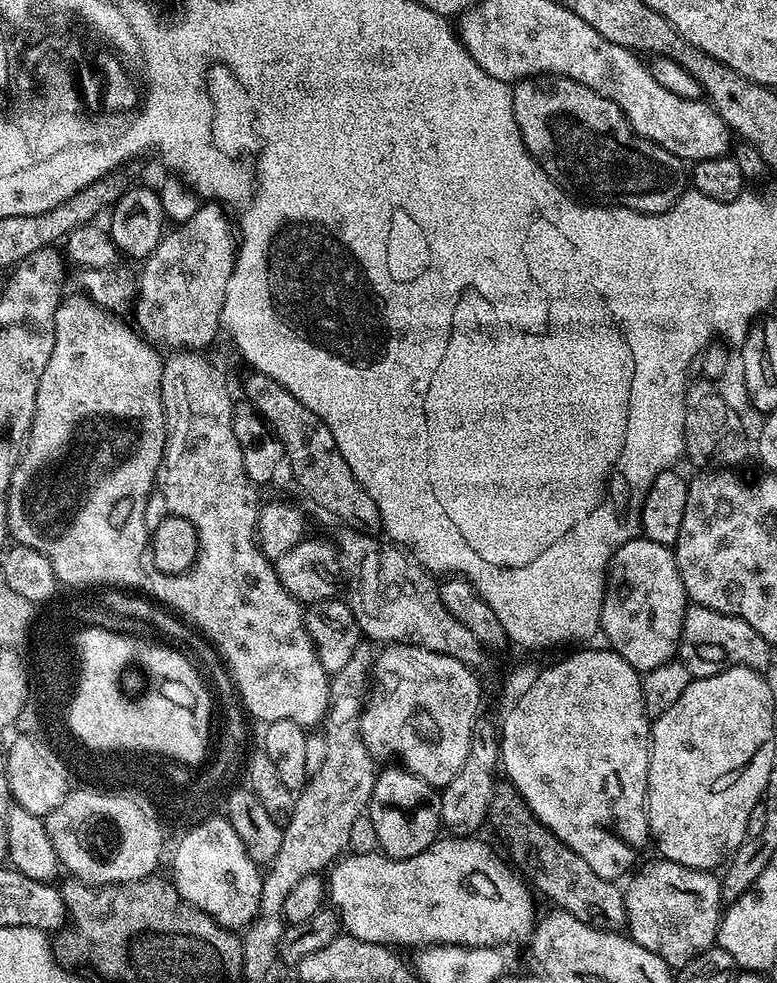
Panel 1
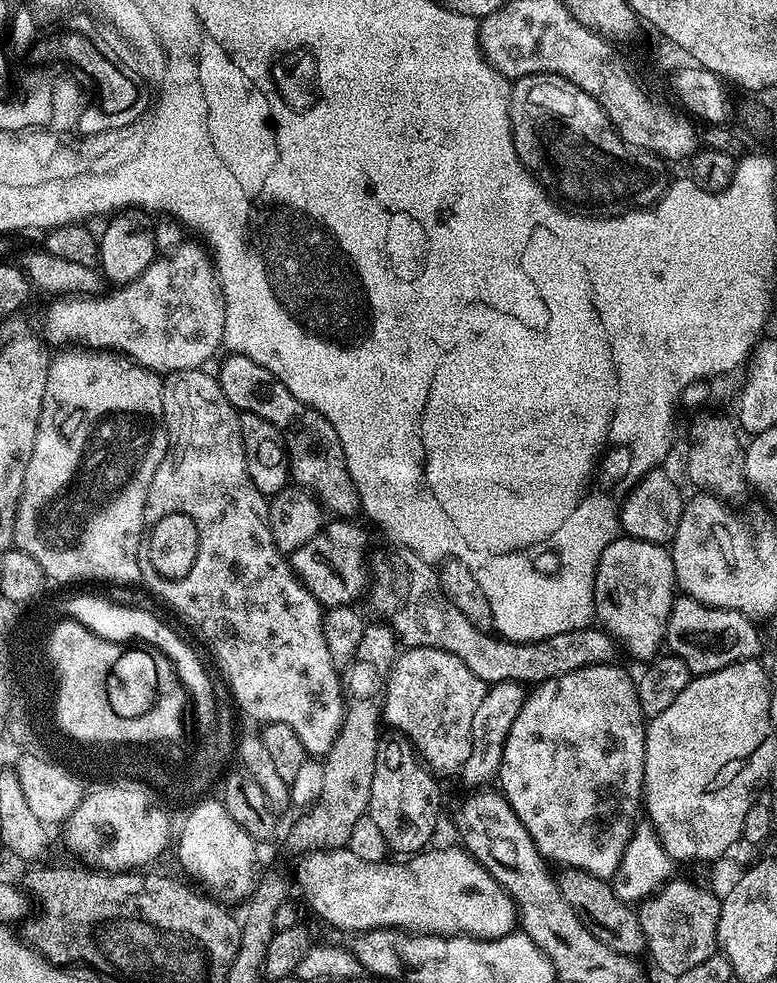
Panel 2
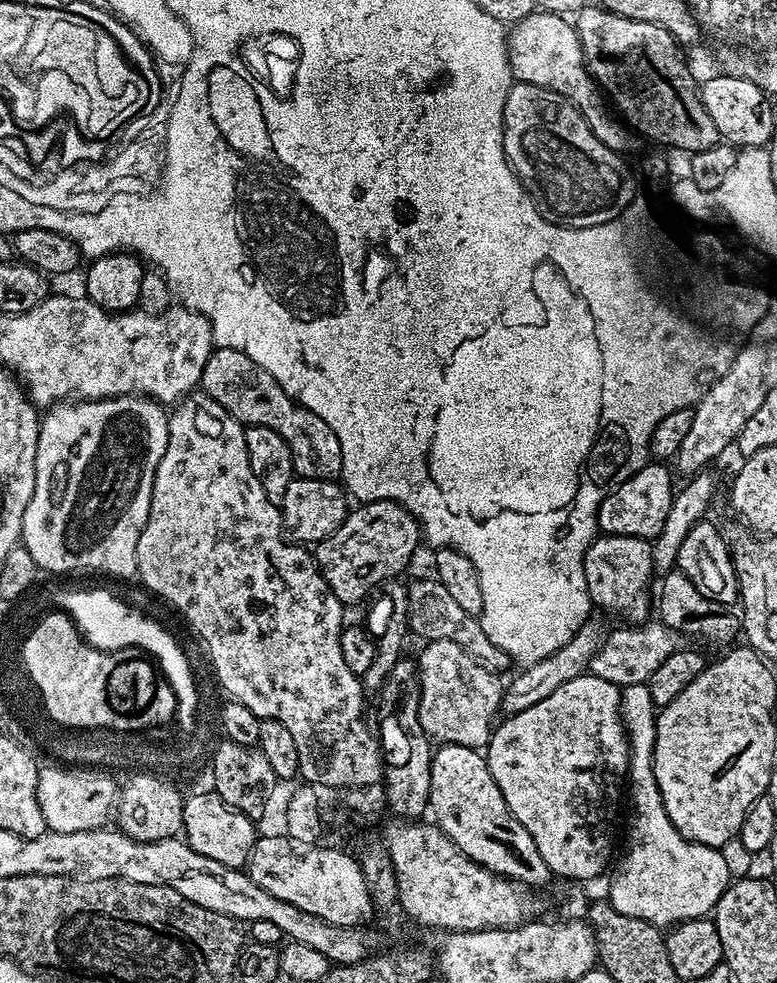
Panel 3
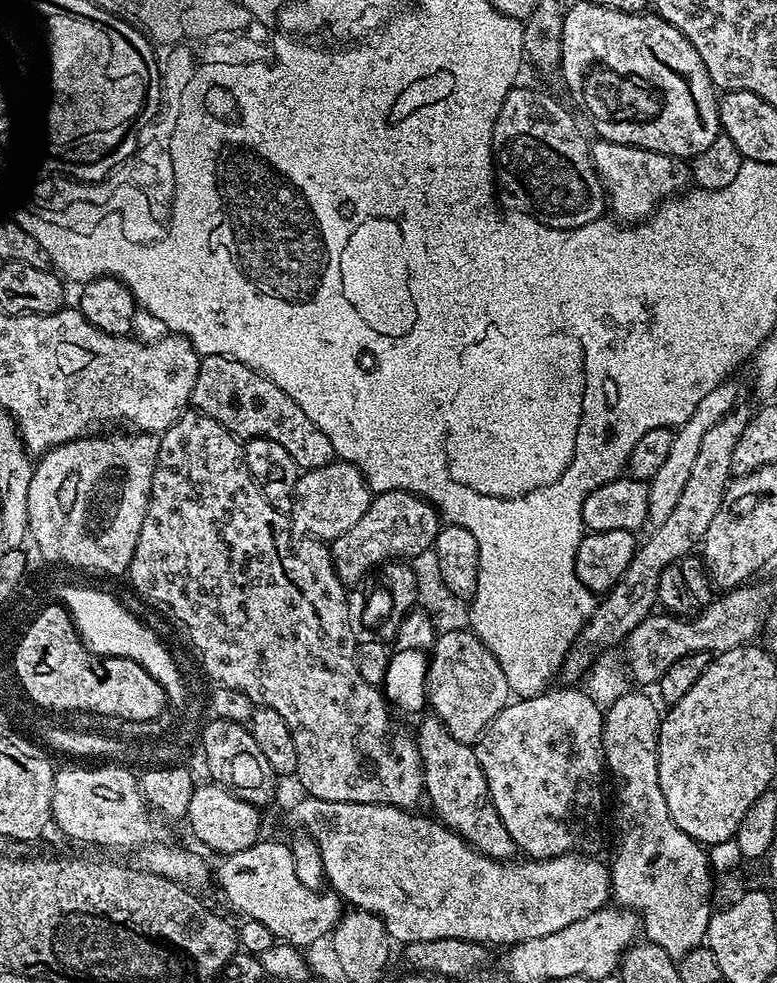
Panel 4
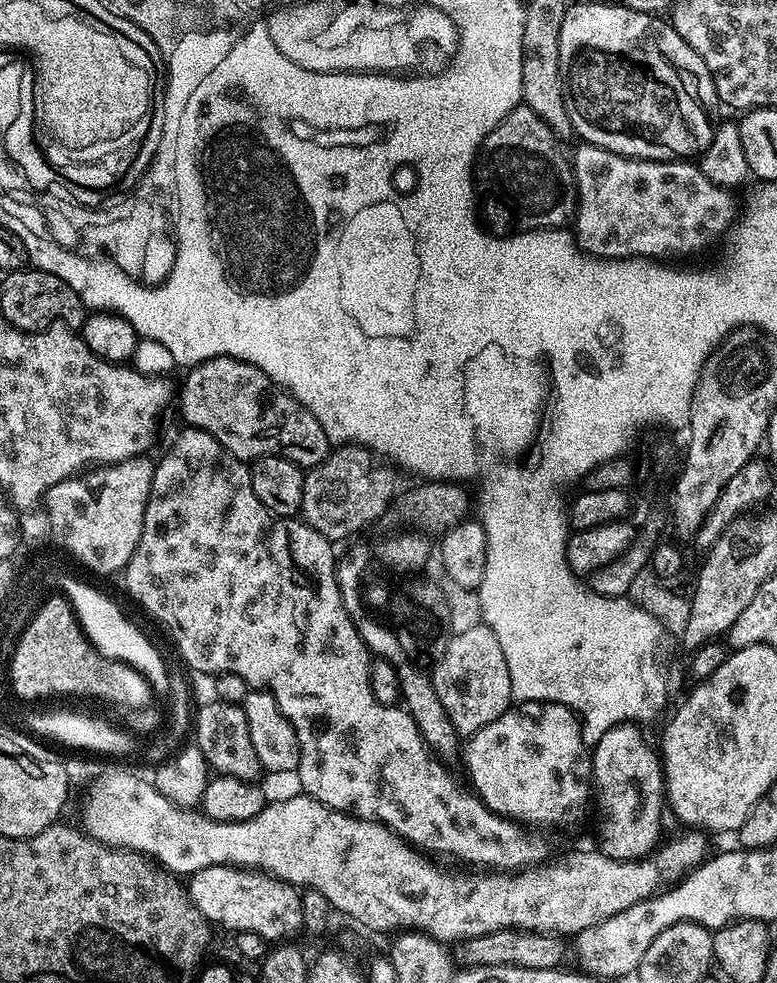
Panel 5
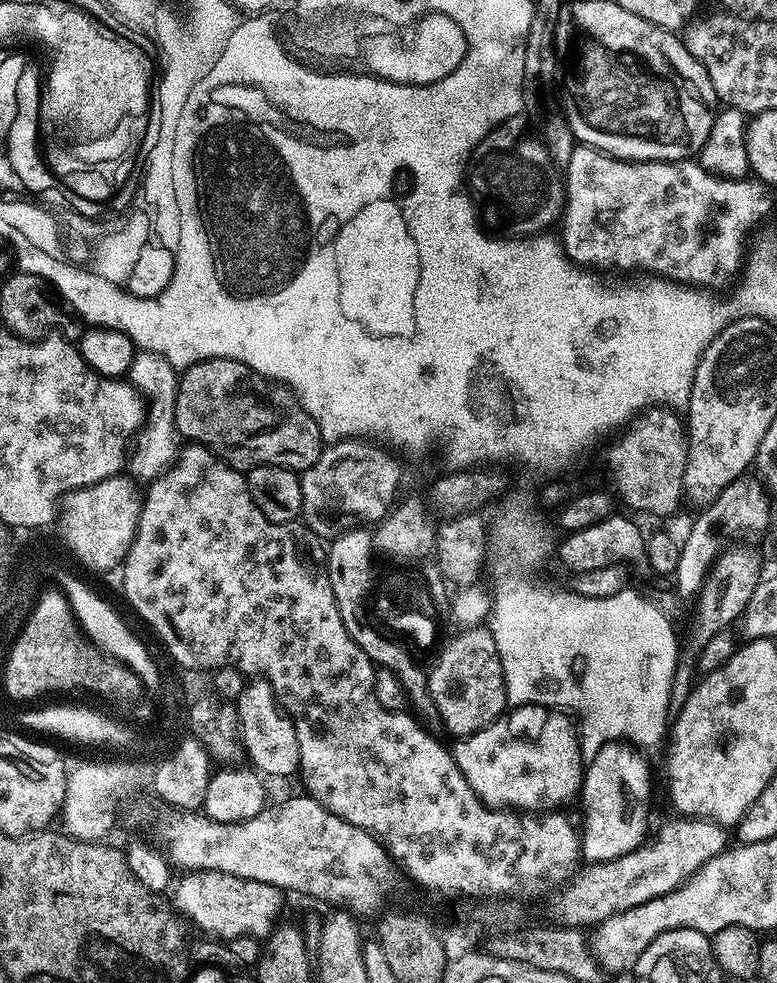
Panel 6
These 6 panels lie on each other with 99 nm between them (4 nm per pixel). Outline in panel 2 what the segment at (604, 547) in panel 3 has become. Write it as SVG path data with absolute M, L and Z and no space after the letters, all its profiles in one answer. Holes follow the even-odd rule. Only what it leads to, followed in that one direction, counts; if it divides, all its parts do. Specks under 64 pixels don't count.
M624 534L612 540L610 546L606 546L606 550L602 550L602 558L598 558L598 570L594 578L595 619L599 627L603 628L613 640L619 642L623 647L625 644L638 659L644 660L643 662L651 661L661 651L665 643L664 635L670 618L672 602L677 595L678 585L674 562L671 551L665 545L636 540Z

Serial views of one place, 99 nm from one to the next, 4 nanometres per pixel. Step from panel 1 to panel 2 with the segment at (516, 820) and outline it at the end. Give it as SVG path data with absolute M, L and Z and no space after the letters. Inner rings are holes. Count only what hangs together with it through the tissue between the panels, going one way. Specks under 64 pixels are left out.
M564 868L561 873L558 883L562 898L570 902L576 917L588 927L594 938L598 938L598 942L625 958L633 958L645 951L646 941L637 909L631 903L620 900L609 881L589 872L579 872L576 868Z

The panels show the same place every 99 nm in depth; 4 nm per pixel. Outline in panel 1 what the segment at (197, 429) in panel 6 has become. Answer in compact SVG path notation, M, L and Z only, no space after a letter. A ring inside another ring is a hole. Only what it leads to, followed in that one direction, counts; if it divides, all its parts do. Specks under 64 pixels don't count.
M249 371L247 375L248 377L244 380L243 399L256 407L260 417L268 421L273 434L282 442L287 467L292 467L292 476L296 479L297 486L322 511L329 512L336 520L341 520L339 523L343 527L352 528L355 532L375 533L380 528L378 506L370 498L370 494L366 494L366 490L362 490L362 486L358 482L358 478L354 478L350 466L346 466L346 458L342 458L342 454L337 450L334 434L330 434L330 426L326 426L326 422L322 422L322 418L318 418L318 414L314 414L314 410L306 410L306 406L302 406L302 402L298 402L298 398L294 398L294 394L290 394L290 390L286 390L286 386L274 382L274 378L254 371Z

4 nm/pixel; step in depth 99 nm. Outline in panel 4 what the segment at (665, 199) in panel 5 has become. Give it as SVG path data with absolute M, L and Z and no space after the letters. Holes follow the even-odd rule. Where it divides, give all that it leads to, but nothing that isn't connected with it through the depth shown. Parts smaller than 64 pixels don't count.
M599 138L591 141L590 151L592 166L600 176L610 212L613 212L611 215L617 221L643 222L663 205L666 198L675 197L685 187L684 180L676 169L677 161L671 156Z

